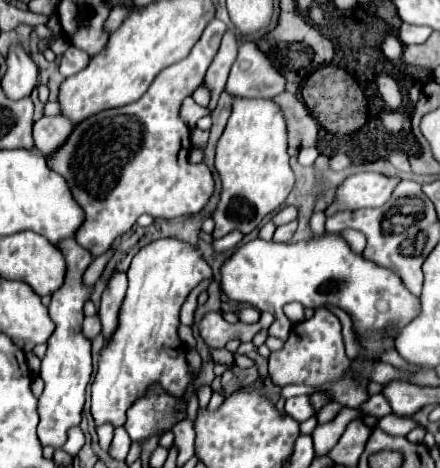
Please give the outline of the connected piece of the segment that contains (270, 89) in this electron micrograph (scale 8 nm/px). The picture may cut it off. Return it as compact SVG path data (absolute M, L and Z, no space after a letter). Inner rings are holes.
M240 43L238 57L226 83L226 93L246 99L272 99L280 95L284 87L284 77L274 69L274 65L270 65L270 59L254 43Z

